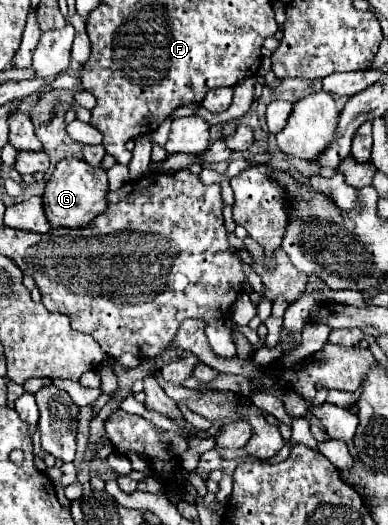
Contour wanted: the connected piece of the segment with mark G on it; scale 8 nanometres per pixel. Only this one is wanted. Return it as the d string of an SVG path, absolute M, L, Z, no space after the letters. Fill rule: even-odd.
M64 158L56 164L50 180L46 182L44 190L44 208L50 224L54 228L74 228L82 224L90 224L98 212L106 210L106 194L108 194L108 180L106 170L90 166L86 160L80 158Z

